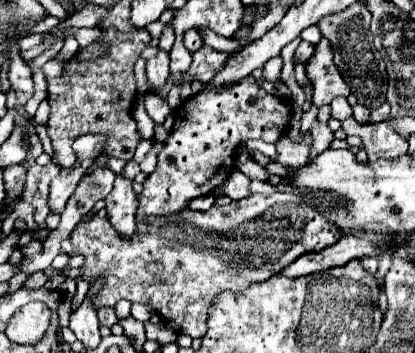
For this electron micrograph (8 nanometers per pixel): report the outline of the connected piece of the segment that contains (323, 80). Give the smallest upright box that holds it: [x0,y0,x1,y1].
[306,37,350,107]

